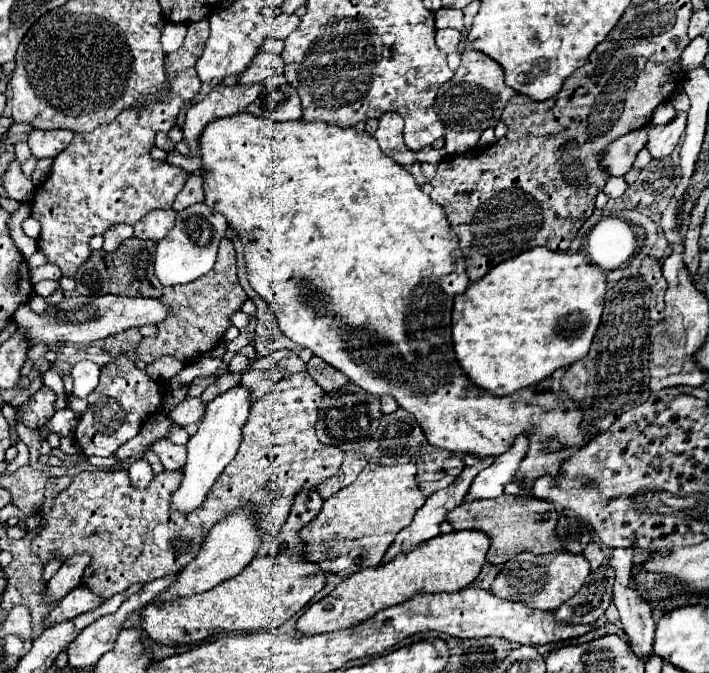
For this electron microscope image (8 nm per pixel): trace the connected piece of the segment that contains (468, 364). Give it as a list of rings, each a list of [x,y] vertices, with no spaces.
[[[543,247],[529,249],[513,259],[495,265],[485,277],[469,283],[467,293],[455,297],[453,307],[453,349],[469,381],[489,395],[511,395],[517,389],[539,383],[559,367],[569,367],[587,355],[605,301],[605,271],[591,265],[583,253],[567,255]]]

